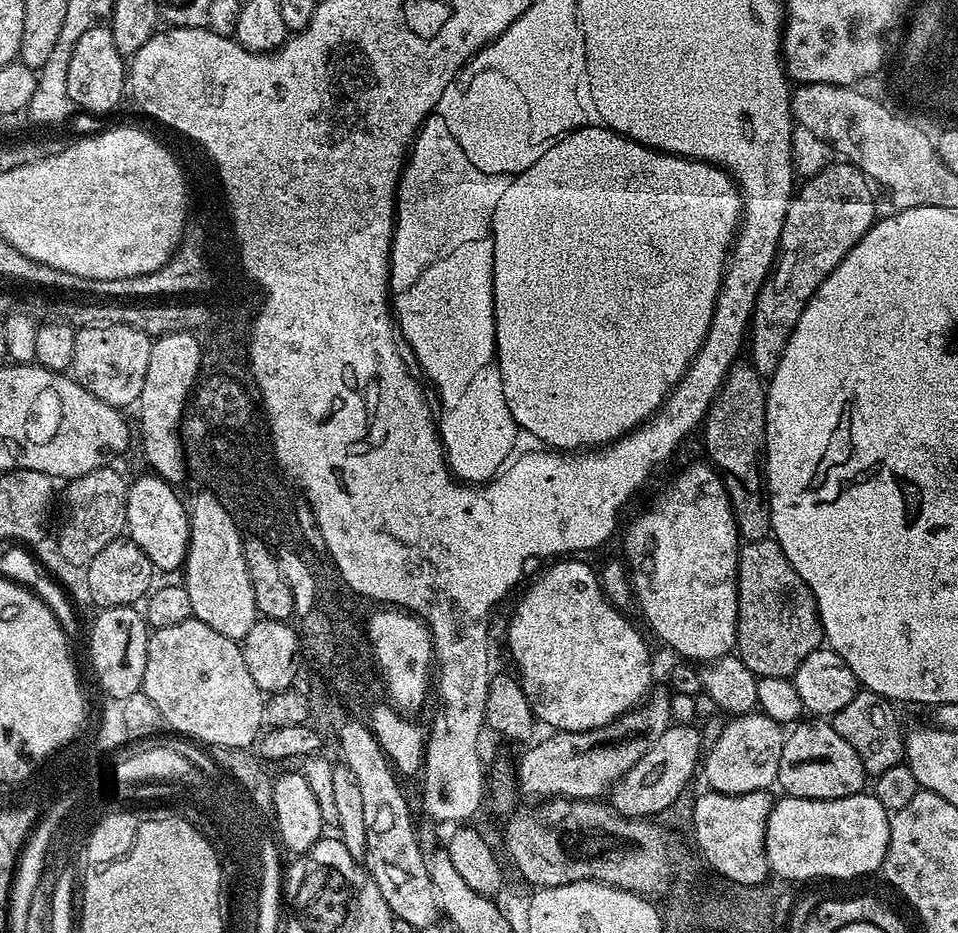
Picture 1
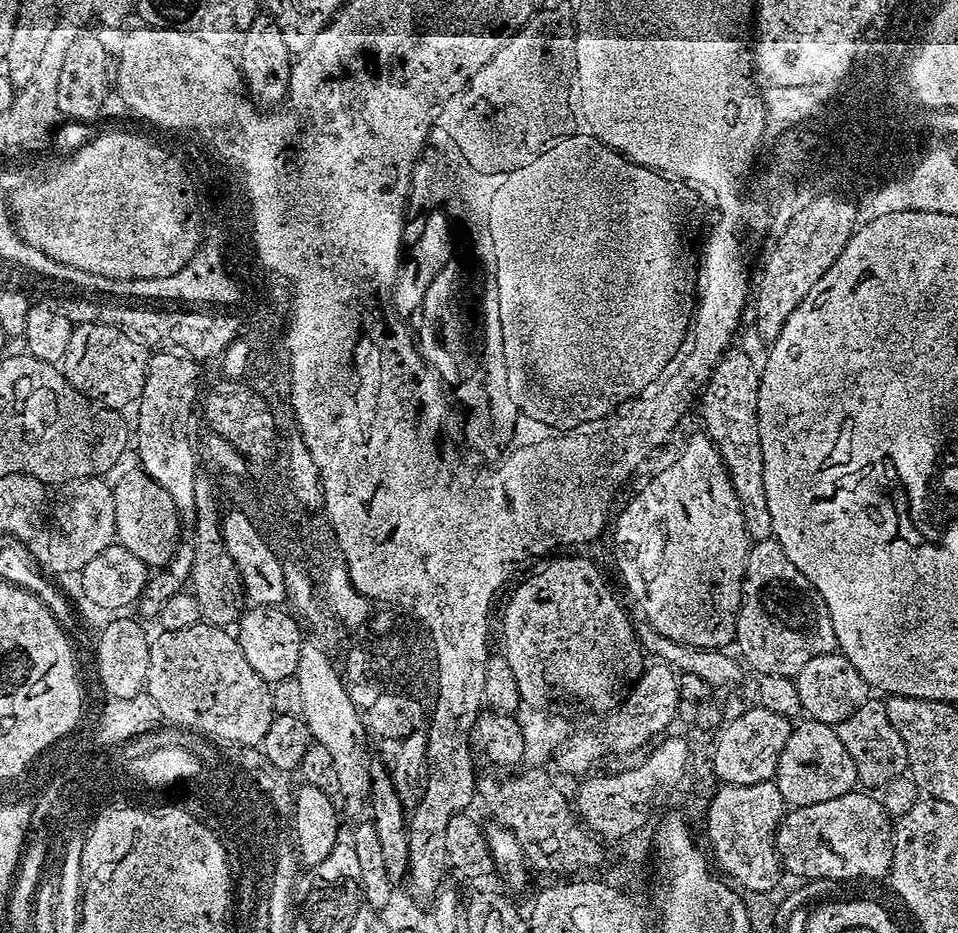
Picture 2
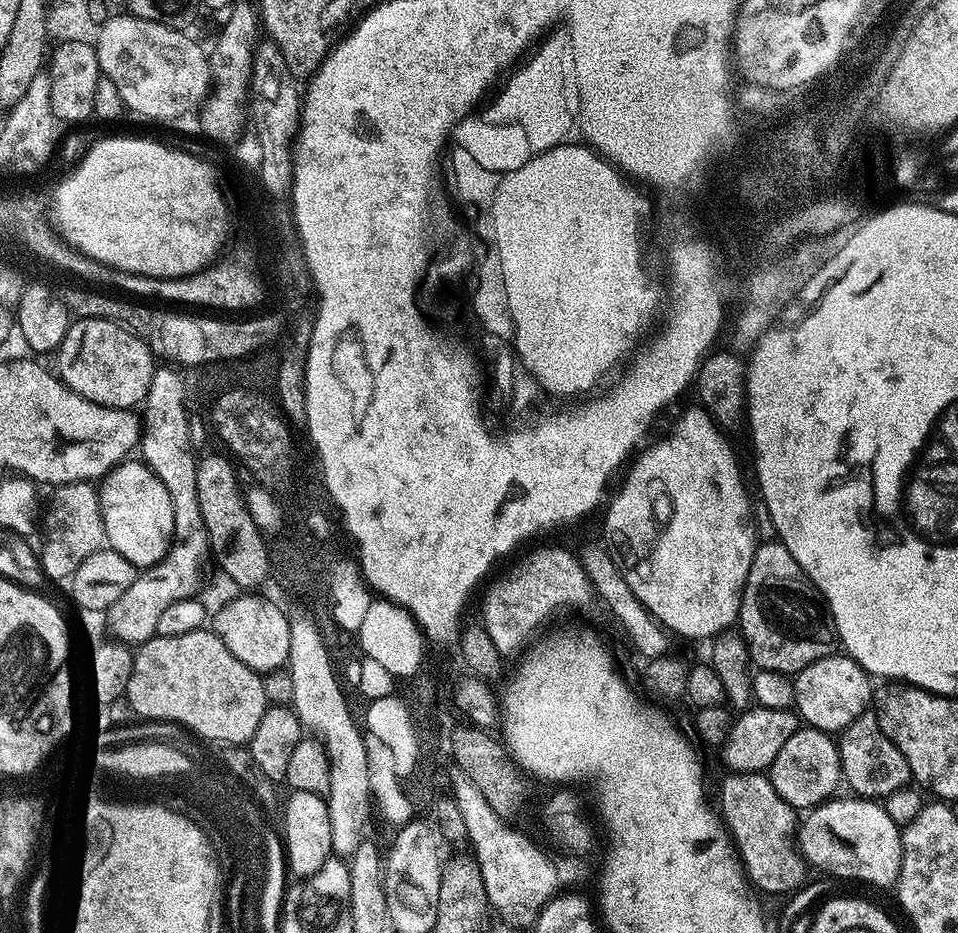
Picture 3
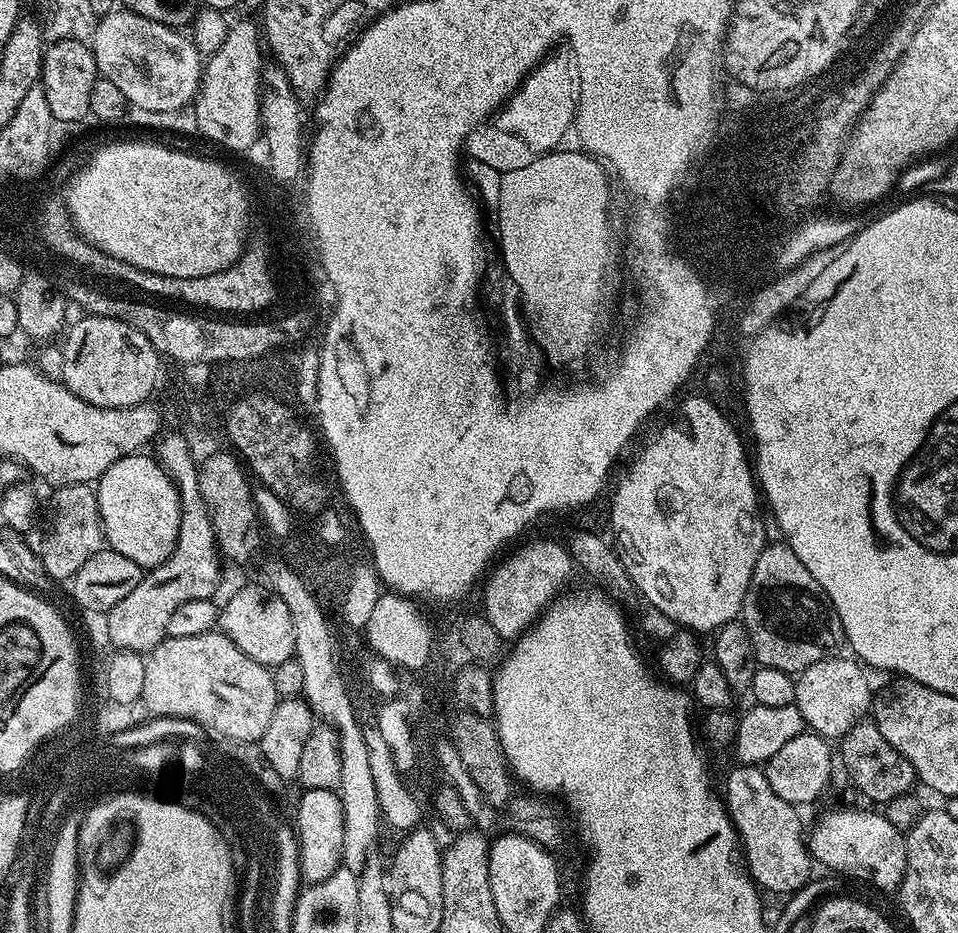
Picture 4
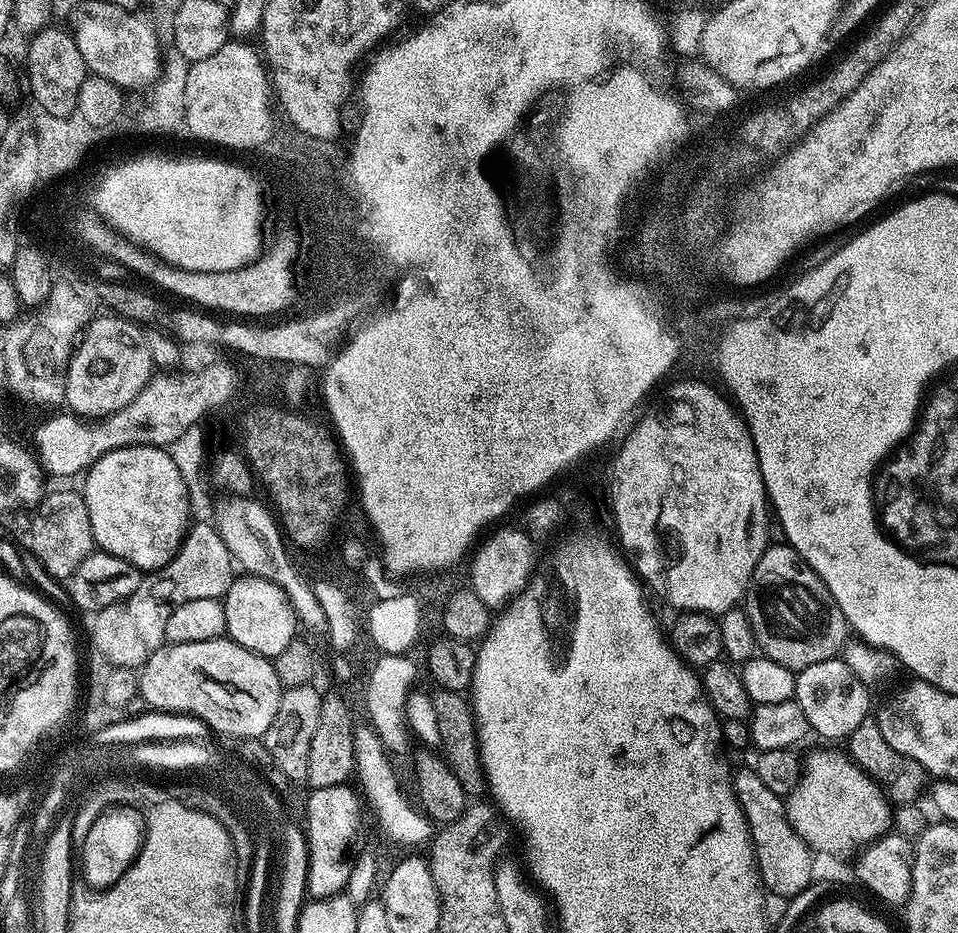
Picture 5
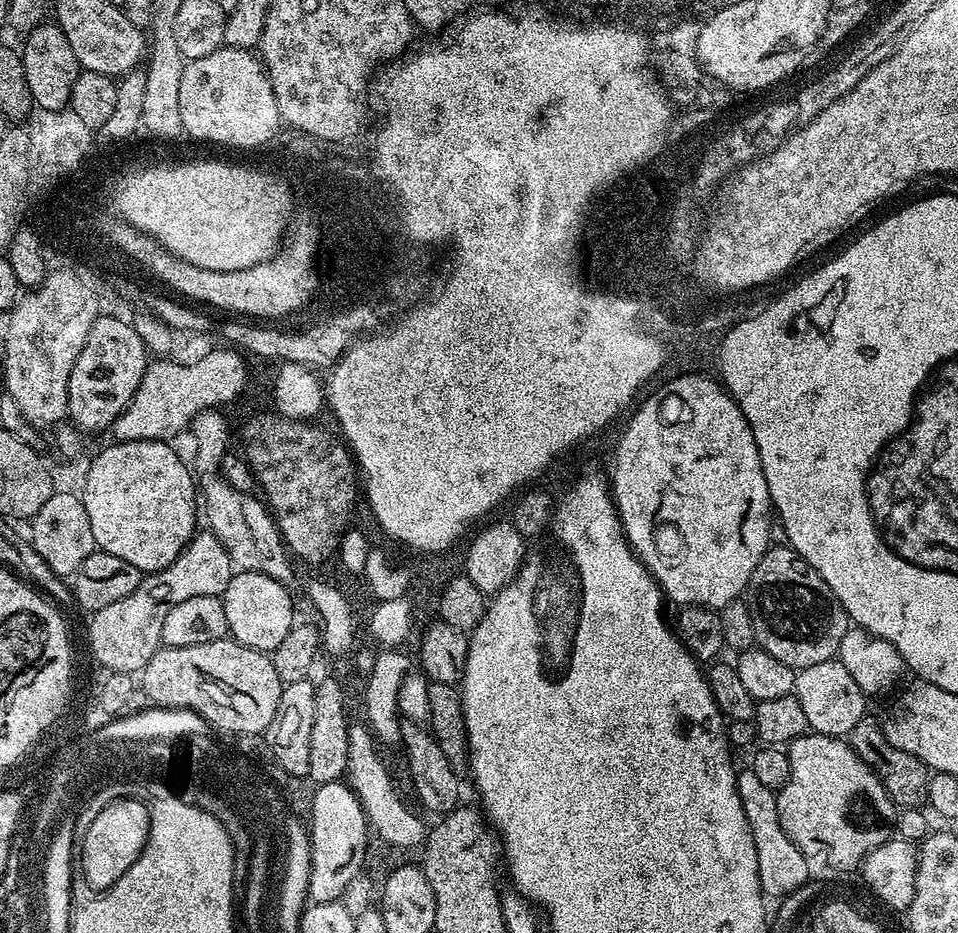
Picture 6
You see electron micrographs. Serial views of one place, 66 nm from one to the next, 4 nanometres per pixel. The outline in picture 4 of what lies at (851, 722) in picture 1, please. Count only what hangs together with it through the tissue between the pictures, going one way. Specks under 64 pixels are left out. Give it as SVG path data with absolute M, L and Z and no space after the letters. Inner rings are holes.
M871 718L859 720L850 731L839 741L838 760L844 763L844 768L848 771L848 776L852 779L852 784L868 800L873 800L876 806L889 804L894 798L902 794L913 791L917 783L914 766L886 738L882 738L882 730Z

